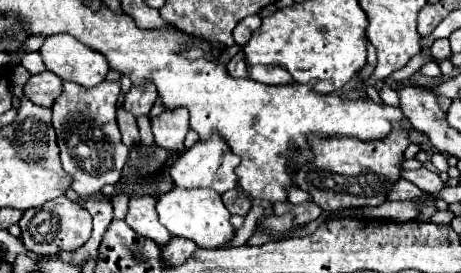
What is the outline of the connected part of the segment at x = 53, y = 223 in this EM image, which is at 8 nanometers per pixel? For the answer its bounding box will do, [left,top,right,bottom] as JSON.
[20,197,92,255]

